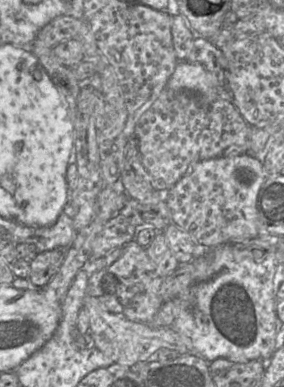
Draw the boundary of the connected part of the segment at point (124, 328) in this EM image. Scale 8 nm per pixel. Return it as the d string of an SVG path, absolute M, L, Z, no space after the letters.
M94 296L84 297L83 307L89 315L89 333L94 346L115 364L133 366L146 362L160 349L171 349L180 355L196 354L191 341L170 328L155 328L150 324L129 320L121 314L114 314L106 309Z

